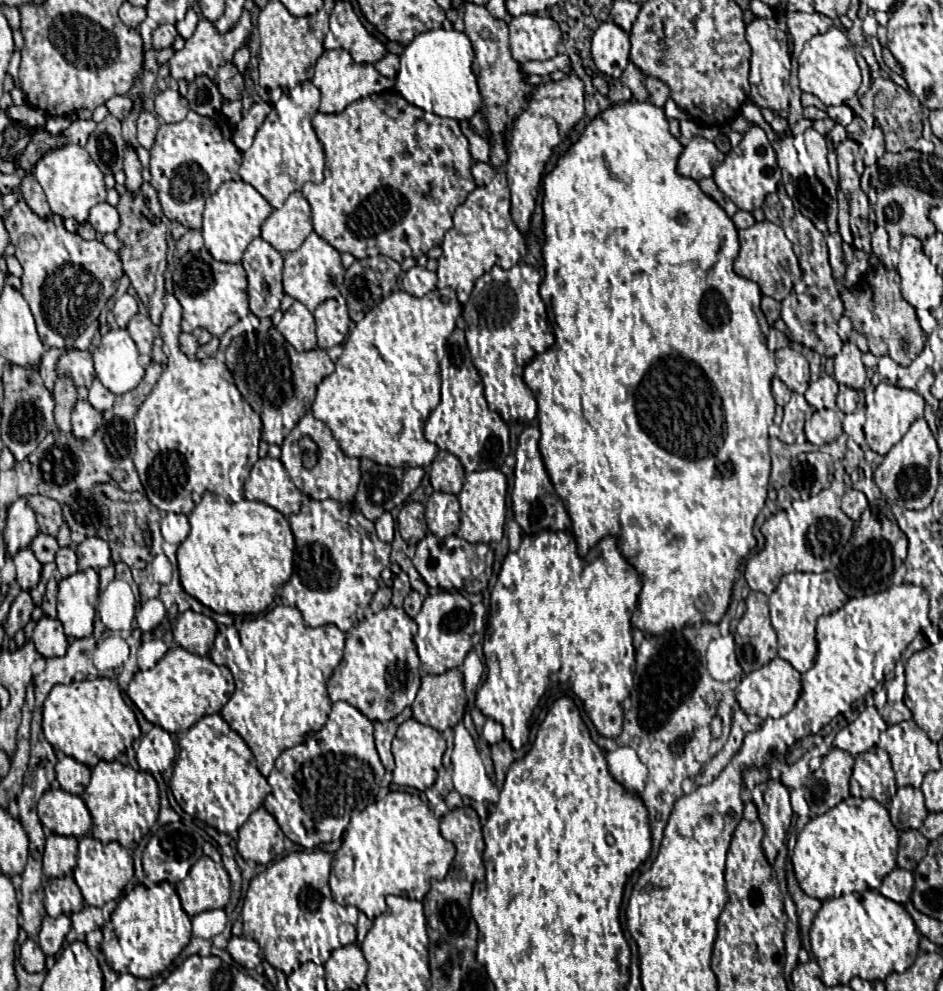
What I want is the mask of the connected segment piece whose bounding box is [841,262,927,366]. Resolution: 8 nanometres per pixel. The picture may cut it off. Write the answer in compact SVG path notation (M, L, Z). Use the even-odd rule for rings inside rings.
M879 262L877 268L869 270L865 274L865 278L861 278L861 282L853 288L841 288L841 300L845 304L845 312L843 316L849 316L853 330L863 334L869 342L869 334L873 336L881 336L881 340L887 344L889 356L901 364L901 366L909 366L915 356L923 350L925 342L927 342L927 334L921 330L915 308L901 296L899 290L899 274L897 270L885 270L885 266ZM867 284L867 286L861 286ZM897 346L897 350L895 350Z

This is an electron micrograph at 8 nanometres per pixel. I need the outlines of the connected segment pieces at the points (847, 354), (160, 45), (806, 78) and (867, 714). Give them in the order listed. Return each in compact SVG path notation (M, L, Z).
M845 342L843 350L835 356L835 380L849 388L863 388L865 364L861 360L861 350L853 342Z
M163 24L153 32L153 48L155 50L163 50L169 48L173 44L173 40L177 38L177 30L173 24Z
M831 28L827 34L817 34L805 42L799 56L799 88L803 92L817 96L825 106L833 106L853 98L859 86L861 72L855 60L855 48L839 28Z
M866 708L855 722L839 730L839 734L835 736L835 746L849 752L851 756L857 756L873 748L887 727L876 708Z

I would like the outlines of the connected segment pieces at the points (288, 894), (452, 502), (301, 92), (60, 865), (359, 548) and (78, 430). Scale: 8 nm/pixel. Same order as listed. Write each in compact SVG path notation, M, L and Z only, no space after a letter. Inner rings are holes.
M323 850L291 852L257 874L247 888L241 910L243 936L253 938L263 948L267 962L285 974L307 960L323 965L333 950L356 941L359 910L333 902L327 882L331 860L333 856Z
M433 492L425 504L425 518L429 530L439 536L451 536L457 534L459 530L459 500L455 494L445 494L445 492Z
M311 82L283 92L281 100L273 104L271 114L257 130L253 146L243 152L243 164L238 170L241 180L251 184L273 208L281 208L287 196L301 190L305 182L319 184L323 180L325 152L311 126L311 118L319 110L319 100L319 90Z
M49 834L43 852L43 874L47 878L69 876L77 866L77 838Z
M307 500L297 514L289 518L295 536L295 566L291 580L281 588L281 602L285 606L295 606L307 626L335 624L341 632L347 632L359 620L363 620L365 608L369 606L373 594L379 588L381 570L389 564L391 544L381 542L375 534L373 522L363 518L363 514L353 506L337 500Z
M77 402L71 422L73 422L73 436L87 440L99 428L101 414L89 402Z

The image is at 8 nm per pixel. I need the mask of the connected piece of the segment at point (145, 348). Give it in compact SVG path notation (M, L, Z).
M135 314L127 326L127 332L131 334L133 342L137 344L137 350L139 354L143 356L149 356L151 352L151 346L153 346L153 338L155 338L155 332L153 332L153 324L149 320L149 316L143 316L143 314Z

